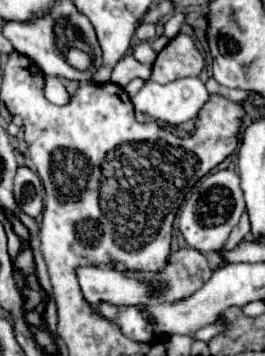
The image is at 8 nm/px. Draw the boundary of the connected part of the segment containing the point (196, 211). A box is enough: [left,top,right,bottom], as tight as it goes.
[178,169,246,253]

